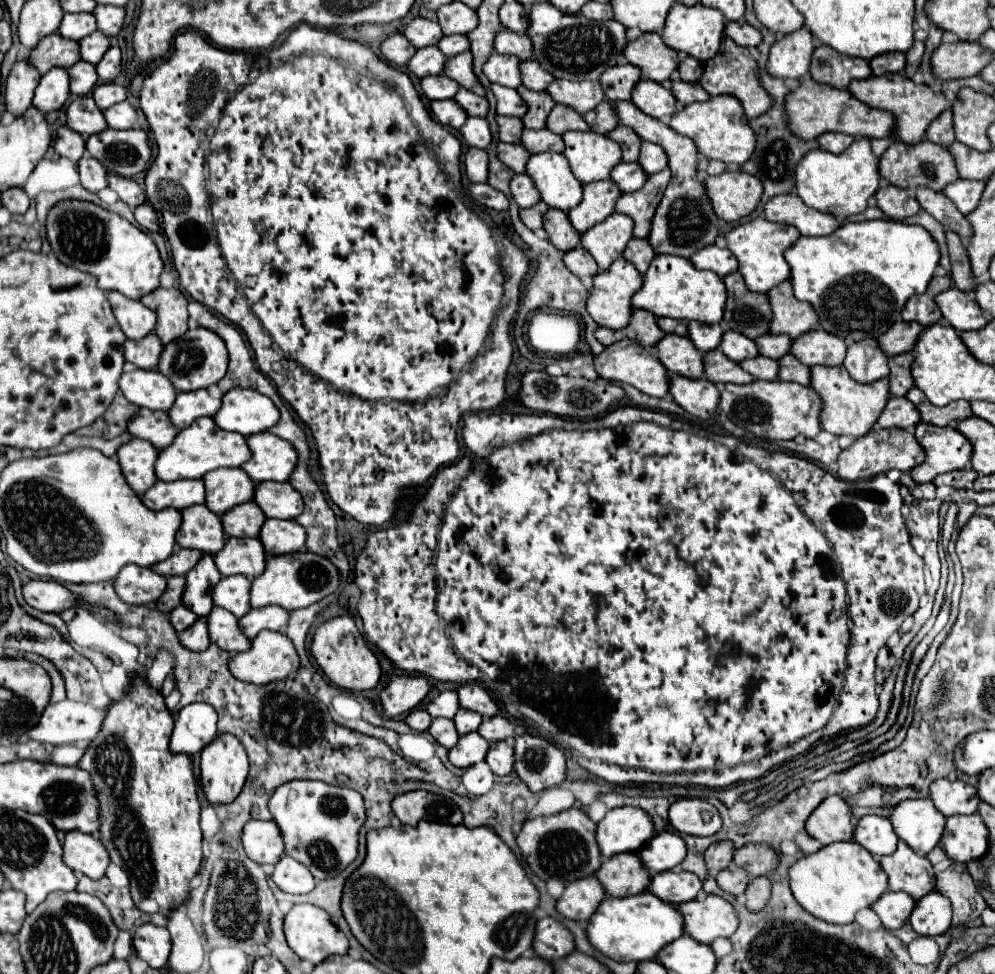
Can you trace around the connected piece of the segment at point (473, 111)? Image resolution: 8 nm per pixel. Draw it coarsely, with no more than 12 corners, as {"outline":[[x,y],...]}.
{"outline":[[458,90],[454,100],[468,116],[484,118],[486,98]]}

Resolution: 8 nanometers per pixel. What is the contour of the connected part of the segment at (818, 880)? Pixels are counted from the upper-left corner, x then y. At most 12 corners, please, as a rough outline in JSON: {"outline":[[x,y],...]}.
{"outline":[[834,842],[790,868],[798,904],[850,924],[886,890],[880,862]]}

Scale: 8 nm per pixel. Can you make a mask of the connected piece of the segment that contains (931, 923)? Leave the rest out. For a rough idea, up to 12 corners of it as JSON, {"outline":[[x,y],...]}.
{"outline":[[930,892],[916,902],[910,924],[938,936],[952,924],[950,900]]}

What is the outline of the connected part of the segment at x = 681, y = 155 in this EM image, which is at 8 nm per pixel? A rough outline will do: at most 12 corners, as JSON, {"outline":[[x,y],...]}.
{"outline":[[612,102],[618,124],[664,148],[670,184],[652,220],[656,254],[714,244],[718,216],[696,178],[694,142]]}

